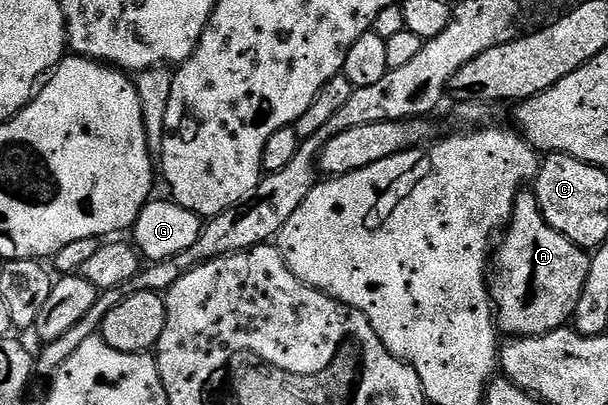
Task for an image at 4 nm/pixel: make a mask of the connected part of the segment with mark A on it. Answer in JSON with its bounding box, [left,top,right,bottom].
[491,188,589,336]

